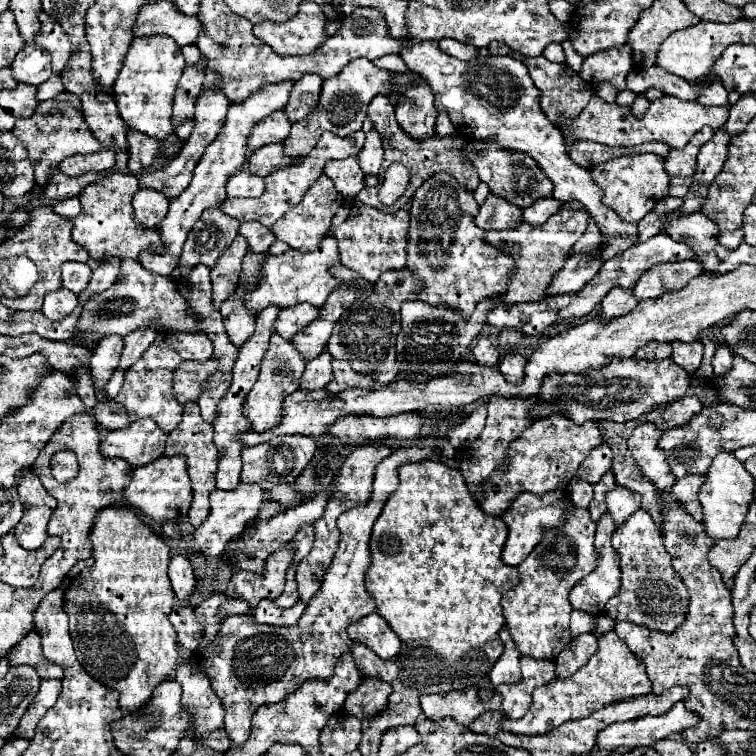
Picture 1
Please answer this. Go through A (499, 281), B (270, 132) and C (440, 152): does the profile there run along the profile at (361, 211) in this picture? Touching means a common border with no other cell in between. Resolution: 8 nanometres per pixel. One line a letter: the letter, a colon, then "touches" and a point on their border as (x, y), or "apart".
A: touches (407, 236)
B: apart
C: touches (379, 208)

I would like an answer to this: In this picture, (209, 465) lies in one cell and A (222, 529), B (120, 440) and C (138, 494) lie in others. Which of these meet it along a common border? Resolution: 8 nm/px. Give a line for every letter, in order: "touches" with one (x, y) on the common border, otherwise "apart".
A: touches (209, 511)
B: touches (165, 443)
C: touches (189, 478)

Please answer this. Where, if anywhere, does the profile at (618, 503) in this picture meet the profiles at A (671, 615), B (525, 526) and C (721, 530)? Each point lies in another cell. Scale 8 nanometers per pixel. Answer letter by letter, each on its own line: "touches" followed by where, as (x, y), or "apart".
A: touches (629, 515)
B: apart
C: apart

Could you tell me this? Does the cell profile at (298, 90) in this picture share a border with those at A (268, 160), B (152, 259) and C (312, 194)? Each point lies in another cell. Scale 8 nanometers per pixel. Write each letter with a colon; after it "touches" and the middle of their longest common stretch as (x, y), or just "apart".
A: apart
B: touches (289, 95)
C: apart

